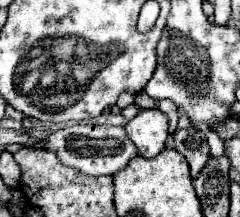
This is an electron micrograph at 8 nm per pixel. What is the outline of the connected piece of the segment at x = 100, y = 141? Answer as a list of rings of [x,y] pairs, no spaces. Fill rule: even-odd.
[[[72,124],[72,126],[60,128],[60,130],[52,132],[52,134],[48,134],[46,138],[40,138],[40,140],[48,140],[48,144],[44,144],[44,150],[56,152],[56,156],[60,156],[60,162],[62,164],[70,164],[72,168],[76,168],[76,170],[80,170],[84,174],[90,174],[90,176],[114,174],[114,172],[122,170],[138,154],[136,146],[126,136],[126,132],[124,132],[122,126],[108,126],[108,124]]]

